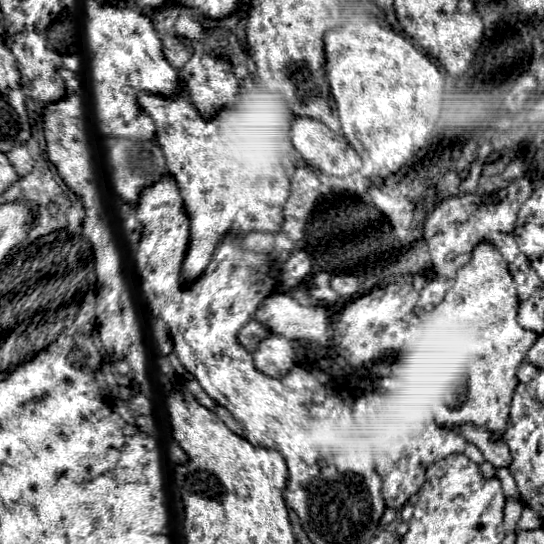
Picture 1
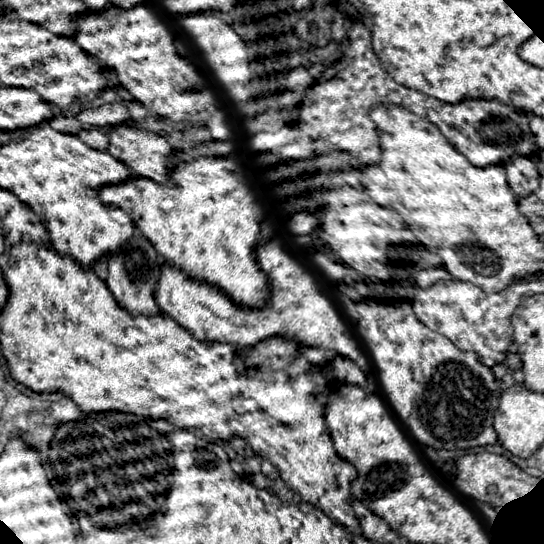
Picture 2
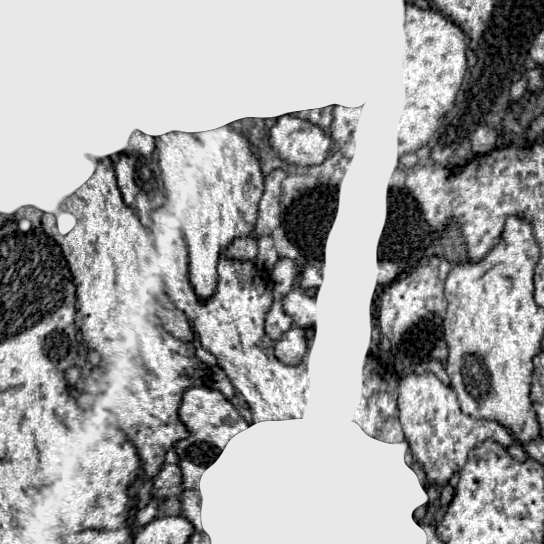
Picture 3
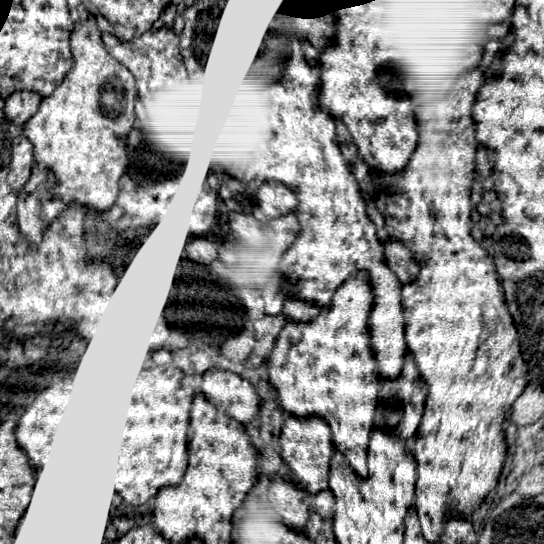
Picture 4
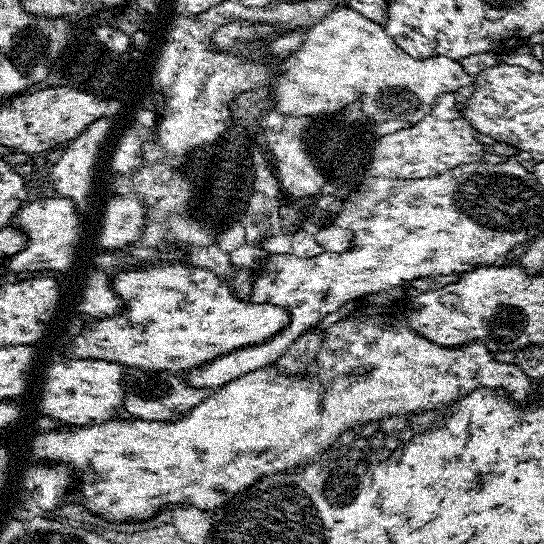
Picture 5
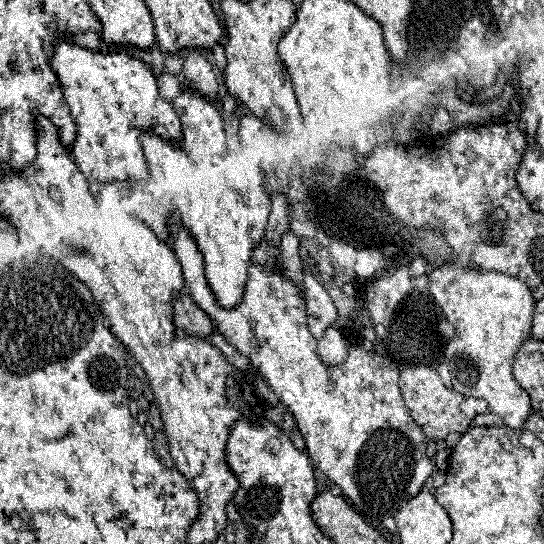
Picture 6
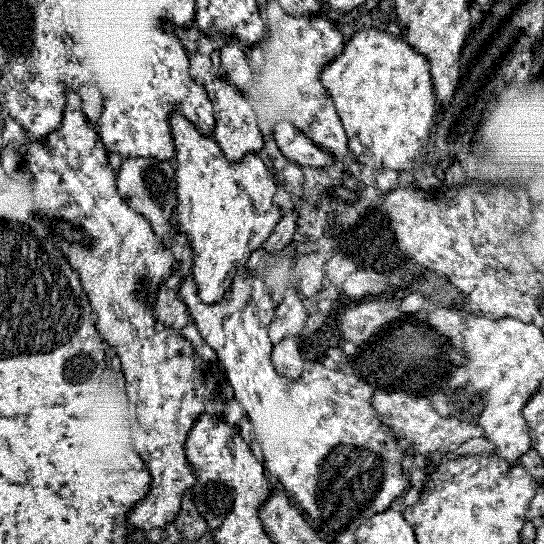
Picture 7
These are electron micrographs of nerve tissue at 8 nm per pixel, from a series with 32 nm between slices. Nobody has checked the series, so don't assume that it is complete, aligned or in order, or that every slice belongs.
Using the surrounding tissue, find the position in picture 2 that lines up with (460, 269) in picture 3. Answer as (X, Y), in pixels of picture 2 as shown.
(372, 175)

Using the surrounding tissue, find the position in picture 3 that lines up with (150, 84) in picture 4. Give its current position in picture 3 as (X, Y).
(445, 411)

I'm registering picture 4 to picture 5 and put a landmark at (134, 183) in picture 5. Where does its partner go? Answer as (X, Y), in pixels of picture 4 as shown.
(192, 373)

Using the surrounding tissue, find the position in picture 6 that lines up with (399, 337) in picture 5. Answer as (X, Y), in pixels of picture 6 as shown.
(221, 411)

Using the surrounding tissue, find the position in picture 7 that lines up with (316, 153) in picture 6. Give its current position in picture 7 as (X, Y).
(341, 181)

